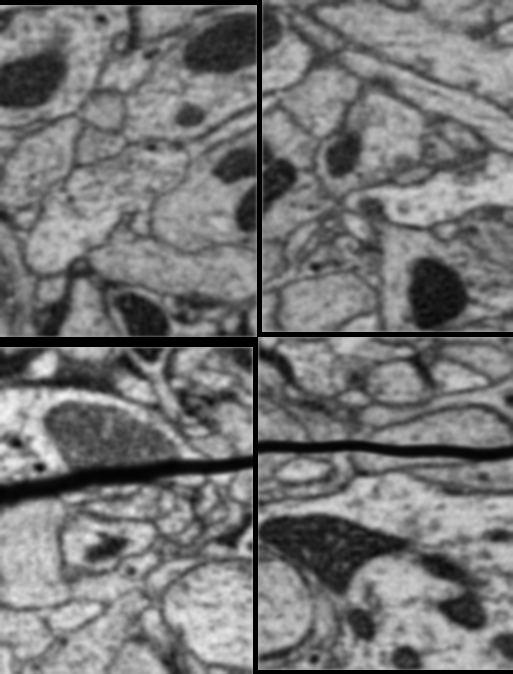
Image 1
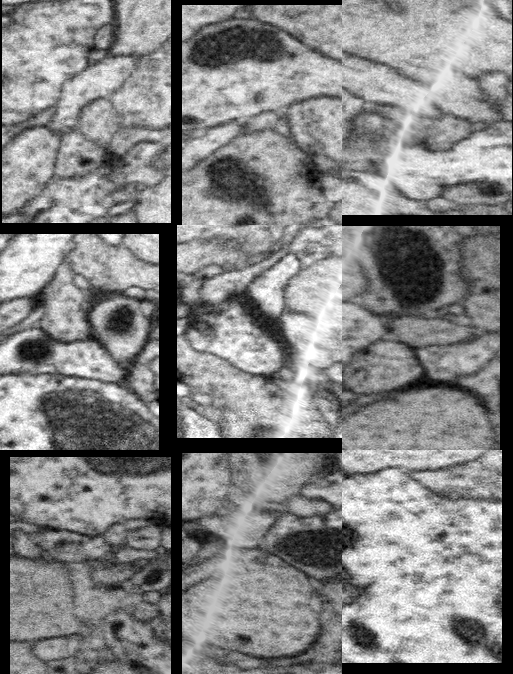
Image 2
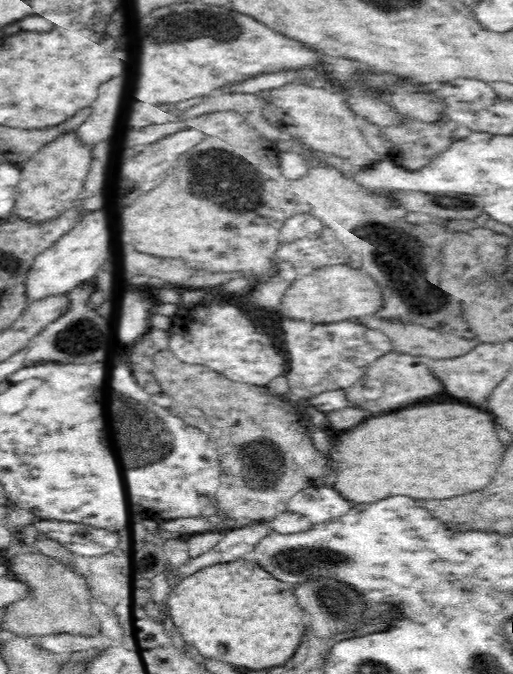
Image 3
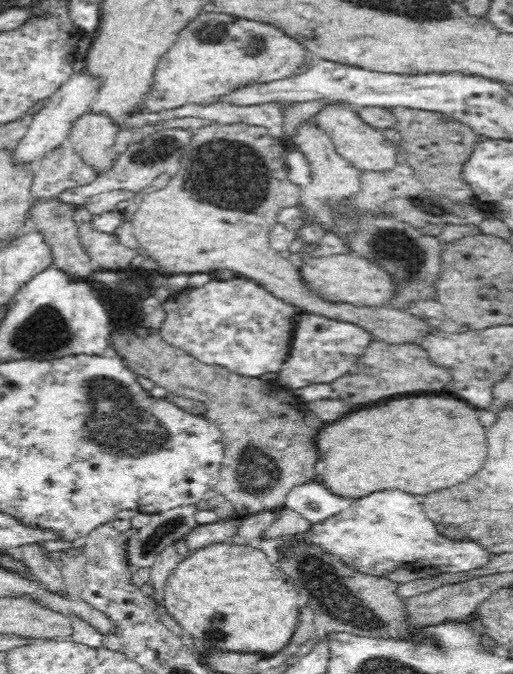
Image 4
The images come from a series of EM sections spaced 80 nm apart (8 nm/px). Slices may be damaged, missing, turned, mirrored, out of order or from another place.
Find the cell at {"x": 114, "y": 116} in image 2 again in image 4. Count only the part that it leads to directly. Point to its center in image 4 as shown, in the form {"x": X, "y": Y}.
{"x": 93, "y": 137}

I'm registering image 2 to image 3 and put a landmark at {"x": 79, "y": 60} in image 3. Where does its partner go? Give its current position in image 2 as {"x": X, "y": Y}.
{"x": 41, "y": 60}

